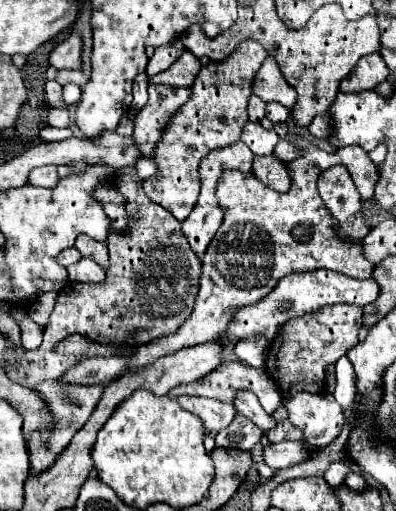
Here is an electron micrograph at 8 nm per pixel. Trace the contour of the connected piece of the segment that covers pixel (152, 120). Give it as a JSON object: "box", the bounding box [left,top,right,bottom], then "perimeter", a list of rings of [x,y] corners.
{"box":[134,85,190,159],"perimeter":[[[154,85],[148,87],[148,103],[136,115],[134,135],[136,145],[140,145],[140,159],[152,159],[156,141],[160,141],[162,129],[172,113],[176,113],[190,97],[190,89],[172,87],[172,85]]]}

